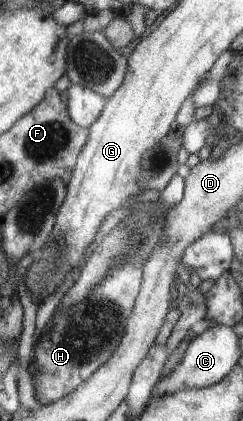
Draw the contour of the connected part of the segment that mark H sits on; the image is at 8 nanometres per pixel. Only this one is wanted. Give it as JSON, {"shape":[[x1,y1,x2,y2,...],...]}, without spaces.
{"shape":[[115,263,109,268,102,281,93,287,85,296,70,306,68,311,61,311,55,318,51,317,38,336,36,347,33,351,32,363,34,375,31,382,34,388,35,400,40,405,53,403,62,396,69,395,75,387,85,382,93,372,97,371,118,348,124,335,126,324,132,315,134,300,141,290,142,266,131,263]]}

